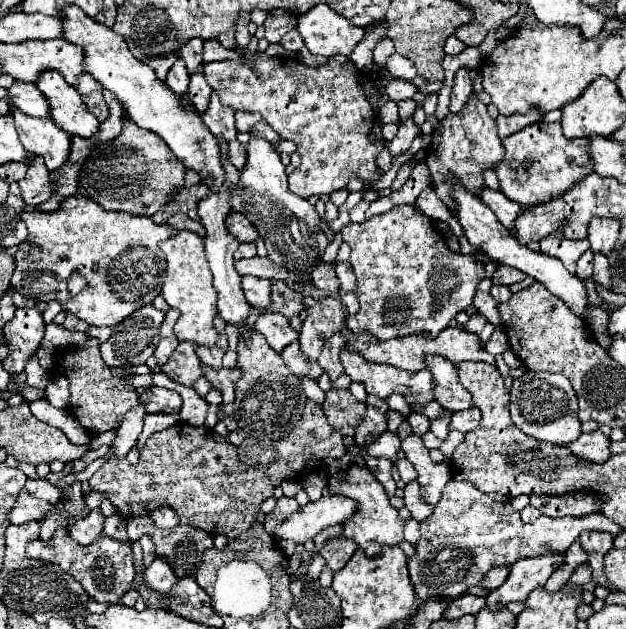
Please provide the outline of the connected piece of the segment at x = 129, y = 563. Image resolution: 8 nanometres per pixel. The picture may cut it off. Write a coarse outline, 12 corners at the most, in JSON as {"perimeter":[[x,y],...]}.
{"perimeter":[[67,530],[31,540],[27,558],[57,564],[119,604],[135,578],[131,544]]}

